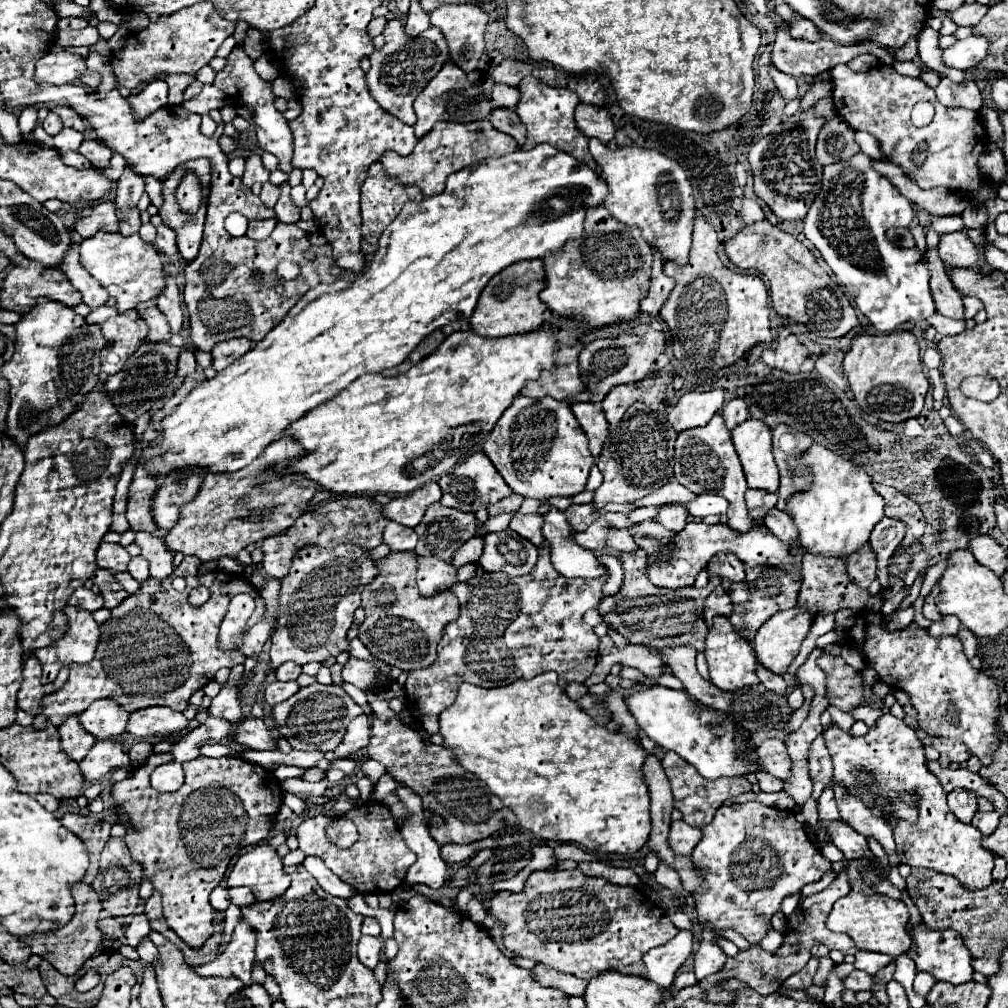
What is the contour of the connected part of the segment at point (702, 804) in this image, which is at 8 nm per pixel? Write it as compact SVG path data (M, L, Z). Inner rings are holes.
M666 752L662 766L666 770L666 776L672 784L672 794L674 794L674 808L682 812L684 822L688 822L690 826L704 826L708 824L716 810L726 802L732 800L744 792L752 790L752 784L746 778L718 778L718 780L706 780L698 774L698 770L694 770L694 766L690 766L688 762L684 762L678 754L674 752Z

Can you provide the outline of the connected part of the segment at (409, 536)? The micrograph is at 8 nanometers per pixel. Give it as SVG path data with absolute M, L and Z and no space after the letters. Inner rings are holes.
M390 522L384 530L384 542L390 546L392 552L412 552L416 548L416 542L418 542L418 536L414 534L412 528L406 528L398 522Z

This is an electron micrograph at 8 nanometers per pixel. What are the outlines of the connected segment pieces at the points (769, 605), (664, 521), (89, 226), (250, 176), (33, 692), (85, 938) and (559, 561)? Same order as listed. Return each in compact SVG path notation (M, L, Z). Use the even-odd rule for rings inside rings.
M760 566L760 568L746 568L746 584L750 588L750 598L748 598L748 602L734 606L734 614L730 616L730 622L742 634L742 638L752 642L758 628L768 618L772 618L780 610L788 610L788 608L796 606L800 580L796 580L796 574L782 574L782 570Z
M666 504L660 508L660 514L658 514L658 522L662 526L666 526L668 530L674 530L674 532L680 532L684 526L686 526L686 508L682 504Z
M100 202L98 206L94 206L90 216L86 216L74 224L74 230L82 238L92 238L100 230L118 232L118 218L116 218L114 202Z
M250 156L246 160L246 172L242 176L242 182L246 186L252 186L254 182L268 182L268 176L270 176L270 172L264 168L260 156Z
M30 654L30 658L24 664L24 680L22 680L22 688L18 692L18 708L32 714L32 716L42 712L42 698L44 696L48 696L64 686L64 682L68 680L68 668L64 666L60 670L58 678L50 686L44 686L40 682L40 676L42 676L40 662L34 654Z
M80 882L74 884L72 896L76 900L76 914L70 920L70 924L66 924L62 930L54 930L54 934L38 934L38 938L22 938L24 944L32 948L32 954L38 954L44 960L48 960L64 976L76 974L102 942L102 932L98 930L98 916L102 912L98 894L94 894L92 886Z
M554 506L550 514L544 516L544 538L550 542L552 566L566 578L600 578L606 576L608 570L594 556L594 552L584 550L572 538L574 530L566 520L564 512L558 512Z

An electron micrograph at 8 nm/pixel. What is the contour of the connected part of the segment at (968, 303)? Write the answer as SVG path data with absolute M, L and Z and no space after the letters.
M966 296L966 298L964 298L964 316L966 316L966 318L974 318L974 314L976 314L978 310L982 310L982 302L980 302L978 298Z

